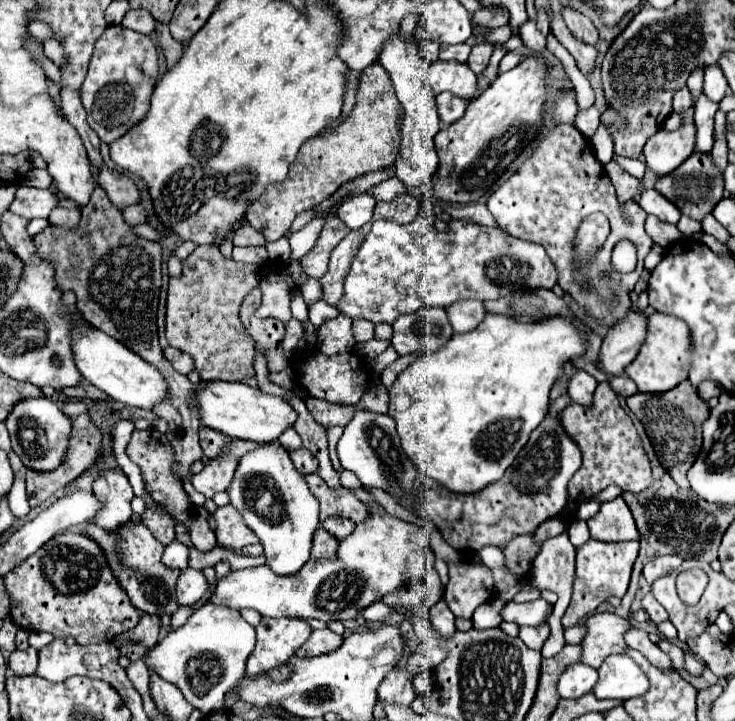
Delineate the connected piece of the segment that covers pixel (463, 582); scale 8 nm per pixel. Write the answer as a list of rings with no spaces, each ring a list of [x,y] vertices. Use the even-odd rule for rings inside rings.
[[[449,561],[449,583],[445,601],[455,617],[471,619],[475,609],[495,597],[493,571],[483,563]]]

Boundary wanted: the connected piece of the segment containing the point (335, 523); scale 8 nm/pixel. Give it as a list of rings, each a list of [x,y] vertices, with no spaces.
[[[331,517],[327,519],[323,525],[323,529],[327,529],[337,541],[343,541],[345,537],[349,537],[355,529],[355,523],[351,519],[343,519],[343,517]]]

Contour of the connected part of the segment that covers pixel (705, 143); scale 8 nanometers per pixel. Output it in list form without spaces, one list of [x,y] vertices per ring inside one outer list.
[[[701,95],[699,101],[695,103],[695,125],[697,125],[695,151],[697,153],[709,155],[713,149],[713,119],[717,109],[719,109],[719,103],[709,101],[705,95]]]

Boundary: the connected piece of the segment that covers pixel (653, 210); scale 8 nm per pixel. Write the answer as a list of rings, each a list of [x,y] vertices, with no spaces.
[[[647,189],[641,193],[639,197],[639,205],[649,213],[655,215],[657,219],[665,221],[665,223],[677,223],[681,213],[679,209],[675,209],[675,205],[671,205],[671,201],[667,201],[661,193],[657,193],[655,189]]]

